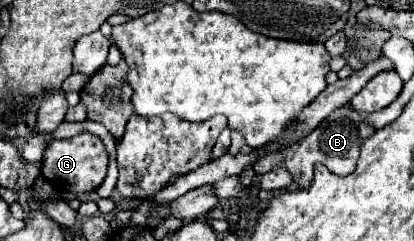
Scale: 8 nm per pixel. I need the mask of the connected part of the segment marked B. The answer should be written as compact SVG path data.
M345 118L345 120L323 120L311 134L309 138L301 140L295 146L289 146L281 152L269 154L261 160L257 160L253 164L253 172L257 176L263 176L267 172L271 172L273 168L285 168L291 172L295 184L299 188L309 188L309 184L313 182L313 166L315 164L323 164L327 166L333 174L349 174L355 170L355 162L359 158L359 150L363 146L363 142L375 132L373 126L369 126L367 122L359 120L359 118Z

